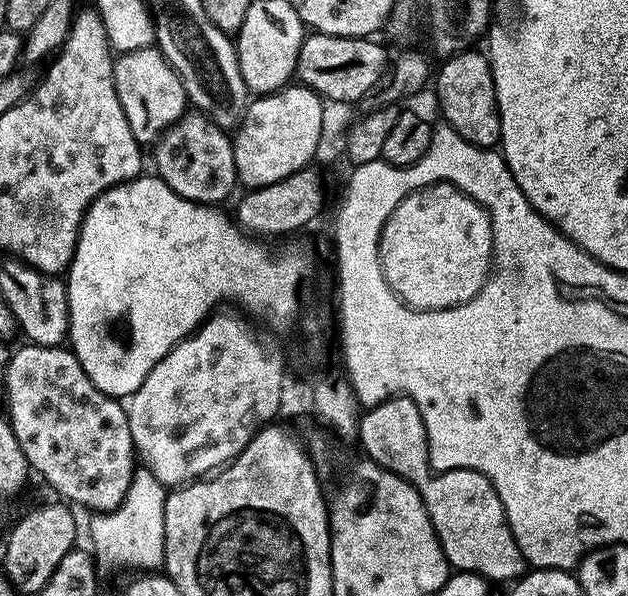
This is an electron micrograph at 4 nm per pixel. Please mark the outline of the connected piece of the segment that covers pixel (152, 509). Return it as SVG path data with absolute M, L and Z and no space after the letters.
M139 465L136 466L128 493L119 507L93 514L93 554L104 568L140 567L138 570L143 573L162 568L167 493L168 488L161 481L157 481L157 477L153 477L149 468Z

